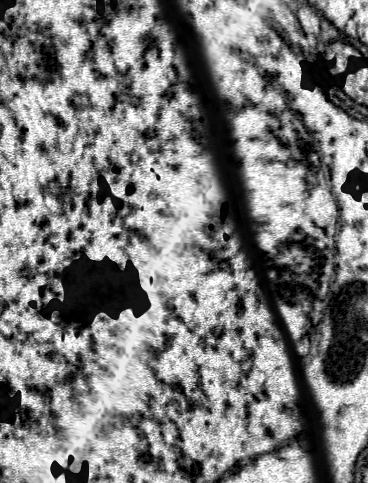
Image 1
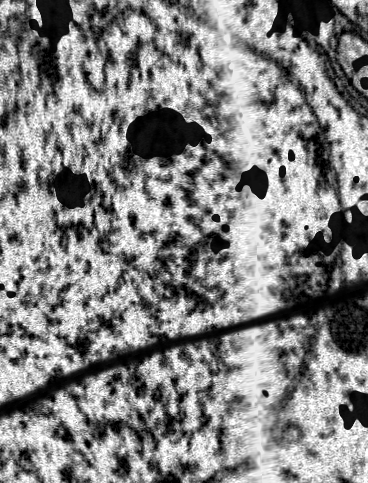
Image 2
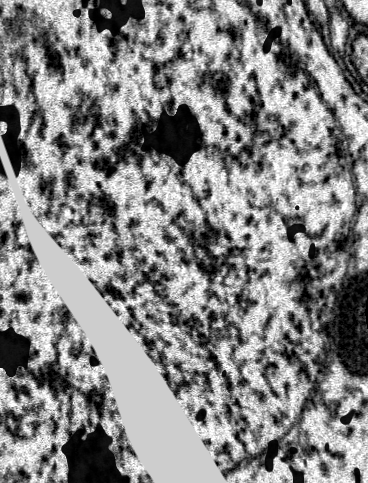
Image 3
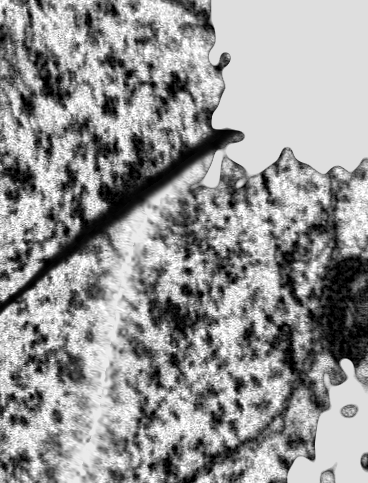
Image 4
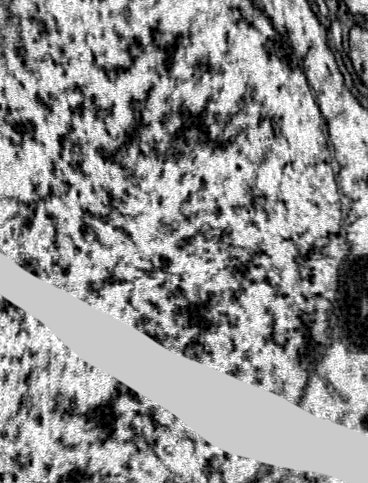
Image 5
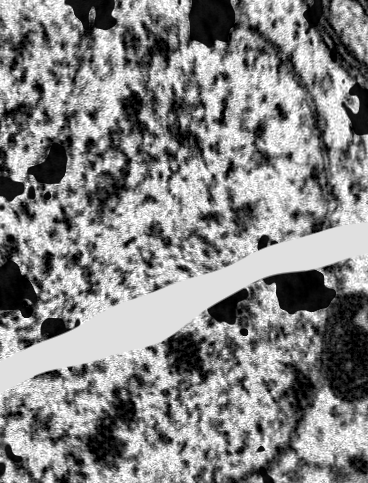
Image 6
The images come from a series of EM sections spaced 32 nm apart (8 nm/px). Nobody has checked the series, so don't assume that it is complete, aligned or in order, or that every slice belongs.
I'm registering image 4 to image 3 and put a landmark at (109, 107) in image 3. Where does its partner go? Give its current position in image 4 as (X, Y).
(109, 133)

